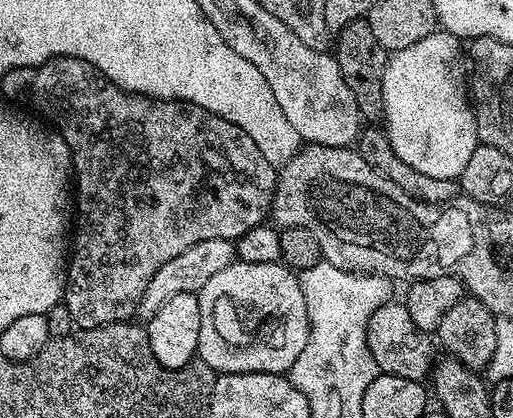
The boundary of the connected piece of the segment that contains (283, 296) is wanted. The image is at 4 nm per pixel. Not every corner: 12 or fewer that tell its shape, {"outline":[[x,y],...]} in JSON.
{"outline":[[235,262],[197,293],[197,359],[289,373],[310,337],[285,264]]}

